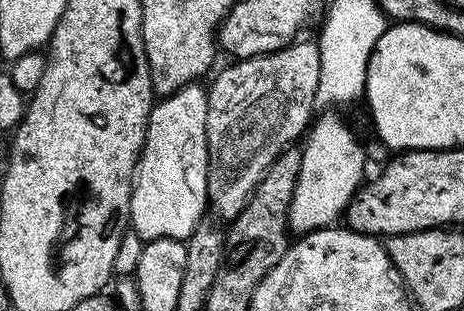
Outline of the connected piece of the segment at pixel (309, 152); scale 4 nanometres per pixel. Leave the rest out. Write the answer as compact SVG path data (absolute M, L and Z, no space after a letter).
M337 114L318 115L304 137L295 198L289 207L290 233L304 234L336 225L363 183L365 152L356 134L333 115Z

